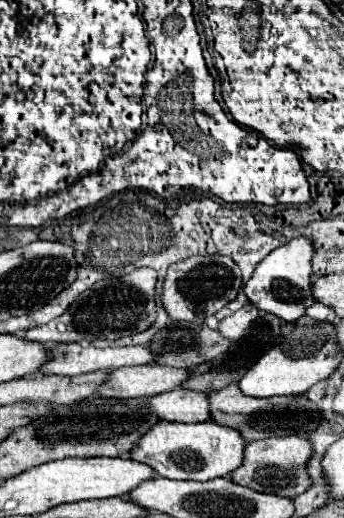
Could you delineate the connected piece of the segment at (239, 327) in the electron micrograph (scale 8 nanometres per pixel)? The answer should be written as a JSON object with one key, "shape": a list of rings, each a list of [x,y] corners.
{"shape":[[[246,303],[240,311],[236,311],[236,313],[228,315],[228,317],[224,317],[224,319],[218,323],[220,335],[226,335],[226,339],[232,339],[232,341],[240,339],[240,337],[246,333],[246,329],[250,327],[250,323],[258,317],[258,313],[260,313],[260,311],[258,311],[252,303]]]}

